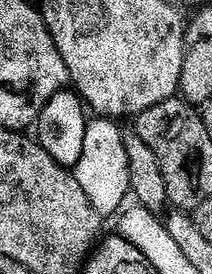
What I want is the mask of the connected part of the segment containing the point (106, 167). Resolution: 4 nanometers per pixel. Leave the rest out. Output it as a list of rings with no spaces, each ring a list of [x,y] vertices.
[[[92,118],[86,126],[86,142],[82,142],[82,158],[77,162],[74,175],[78,186],[90,198],[90,206],[98,210],[101,218],[115,217],[125,207],[130,186],[130,162],[126,162],[124,132],[112,118]]]

